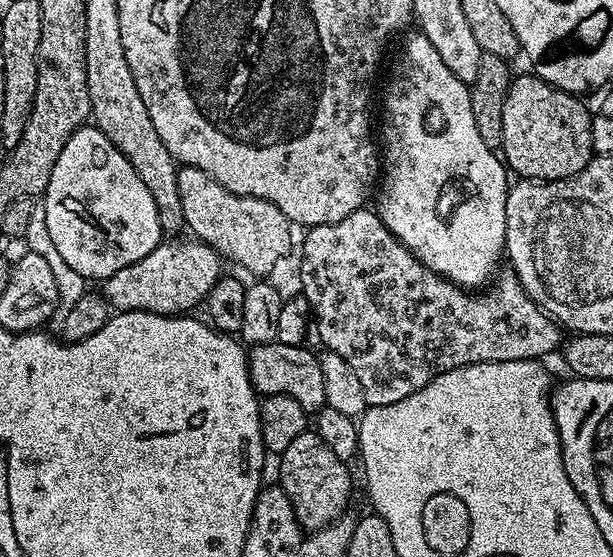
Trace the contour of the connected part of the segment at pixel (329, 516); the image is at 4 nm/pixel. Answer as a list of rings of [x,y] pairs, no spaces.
[[[309,430],[298,434],[291,446],[279,453],[280,480],[278,486],[290,498],[294,514],[301,529],[311,534],[330,526],[349,511],[348,499],[352,496],[352,476],[348,473],[349,465],[342,458],[337,458],[334,450],[322,442],[322,438]]]

